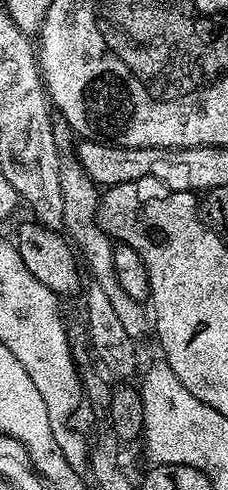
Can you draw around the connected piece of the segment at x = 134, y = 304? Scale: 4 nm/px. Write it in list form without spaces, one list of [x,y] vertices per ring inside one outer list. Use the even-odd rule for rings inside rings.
[[[59,117],[52,122],[52,131],[53,137],[56,138],[57,149],[61,154],[60,181],[62,204],[64,205],[63,231],[78,249],[85,267],[85,262],[87,262],[87,267],[91,270],[90,278],[109,297],[114,312],[121,317],[121,324],[125,325],[125,332],[129,333],[133,340],[139,341],[142,335],[148,334],[150,336],[152,334],[152,312],[140,300],[129,297],[129,293],[125,293],[125,289],[121,289],[121,281],[117,281],[117,269],[115,268],[116,244],[105,233],[105,229],[101,229],[99,224],[99,197],[101,191],[80,165],[76,152],[73,150],[73,143],[71,147],[71,139],[73,140],[71,126],[62,117]]]

